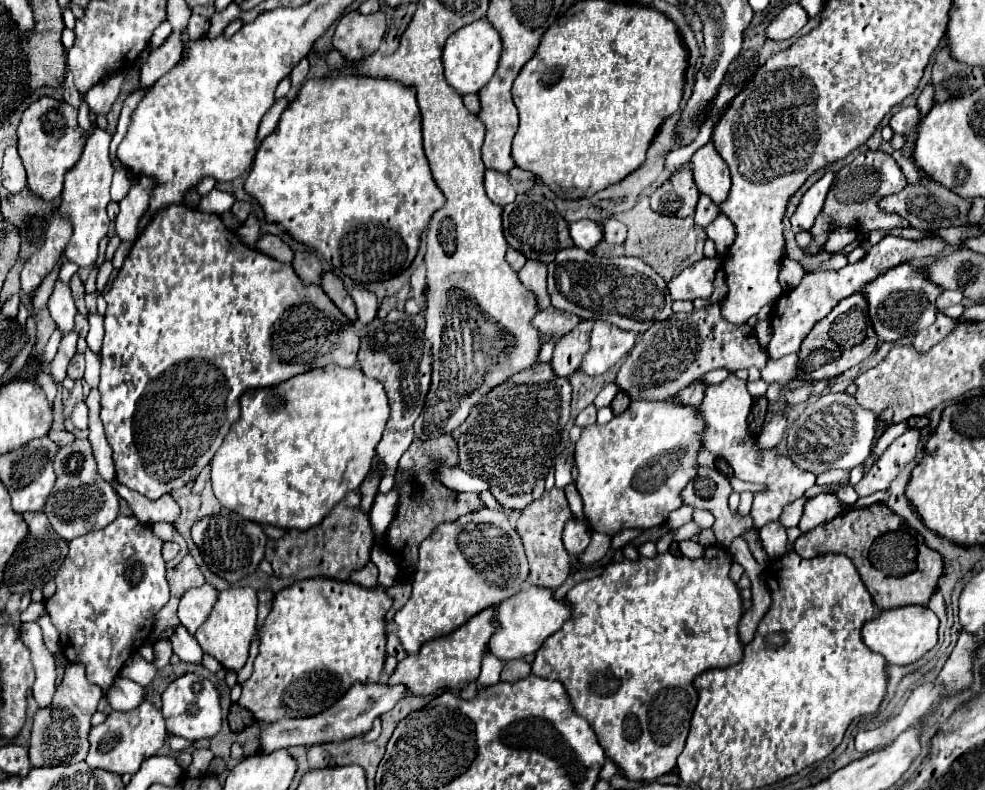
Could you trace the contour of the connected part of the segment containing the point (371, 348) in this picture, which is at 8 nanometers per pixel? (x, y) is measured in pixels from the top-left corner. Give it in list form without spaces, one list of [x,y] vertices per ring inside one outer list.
[[[393,310],[387,314],[385,318],[385,326],[381,326],[381,320],[375,318],[371,324],[363,326],[363,334],[361,334],[361,350],[359,350],[359,366],[363,370],[365,376],[375,378],[377,382],[381,382],[385,386],[385,392],[389,396],[389,404],[391,404],[391,418],[387,422],[387,428],[383,432],[383,438],[377,446],[377,458],[383,460],[387,464],[387,476],[383,478],[383,482],[379,484],[379,494],[387,494],[393,488],[393,474],[397,468],[399,458],[403,456],[403,452],[409,448],[409,444],[413,442],[413,422],[419,416],[419,412],[423,410],[423,400],[425,394],[429,390],[429,374],[431,374],[431,360],[429,356],[429,344],[423,338],[423,316],[407,316],[403,310]]]

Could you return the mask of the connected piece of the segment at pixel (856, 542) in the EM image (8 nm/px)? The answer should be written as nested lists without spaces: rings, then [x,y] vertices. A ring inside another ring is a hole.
[[[883,502],[871,504],[863,510],[849,510],[847,514],[801,534],[795,542],[795,552],[803,558],[823,556],[827,552],[851,558],[877,608],[881,610],[891,610],[897,606],[903,608],[911,604],[927,606],[929,598],[937,590],[939,578],[945,572],[943,556],[927,548],[923,536],[909,528]]]

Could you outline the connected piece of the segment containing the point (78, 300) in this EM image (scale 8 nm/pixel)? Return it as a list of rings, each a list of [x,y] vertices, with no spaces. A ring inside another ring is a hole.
[[[77,274],[71,278],[69,286],[71,286],[71,292],[73,292],[73,300],[75,300],[77,312],[79,312],[79,314],[83,314],[83,316],[85,316],[85,314],[89,314],[89,312],[87,312],[87,308],[85,308],[85,302],[83,302],[85,288],[83,288],[83,282],[79,280],[79,276],[77,276]]]

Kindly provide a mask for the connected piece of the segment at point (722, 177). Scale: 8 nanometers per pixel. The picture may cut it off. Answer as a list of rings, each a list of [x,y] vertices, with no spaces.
[[[713,142],[705,144],[693,154],[691,170],[693,170],[693,178],[695,178],[699,192],[711,198],[715,206],[721,206],[729,196],[731,176],[729,176],[727,164],[715,152]]]

